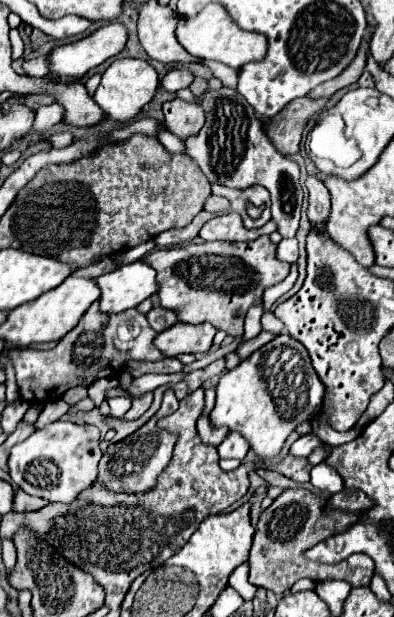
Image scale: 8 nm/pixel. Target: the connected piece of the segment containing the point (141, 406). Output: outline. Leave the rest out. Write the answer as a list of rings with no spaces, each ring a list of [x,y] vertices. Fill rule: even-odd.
[[[146,392],[142,396],[130,396],[132,398],[132,408],[124,415],[125,420],[136,420],[140,418],[152,404],[152,392]]]

